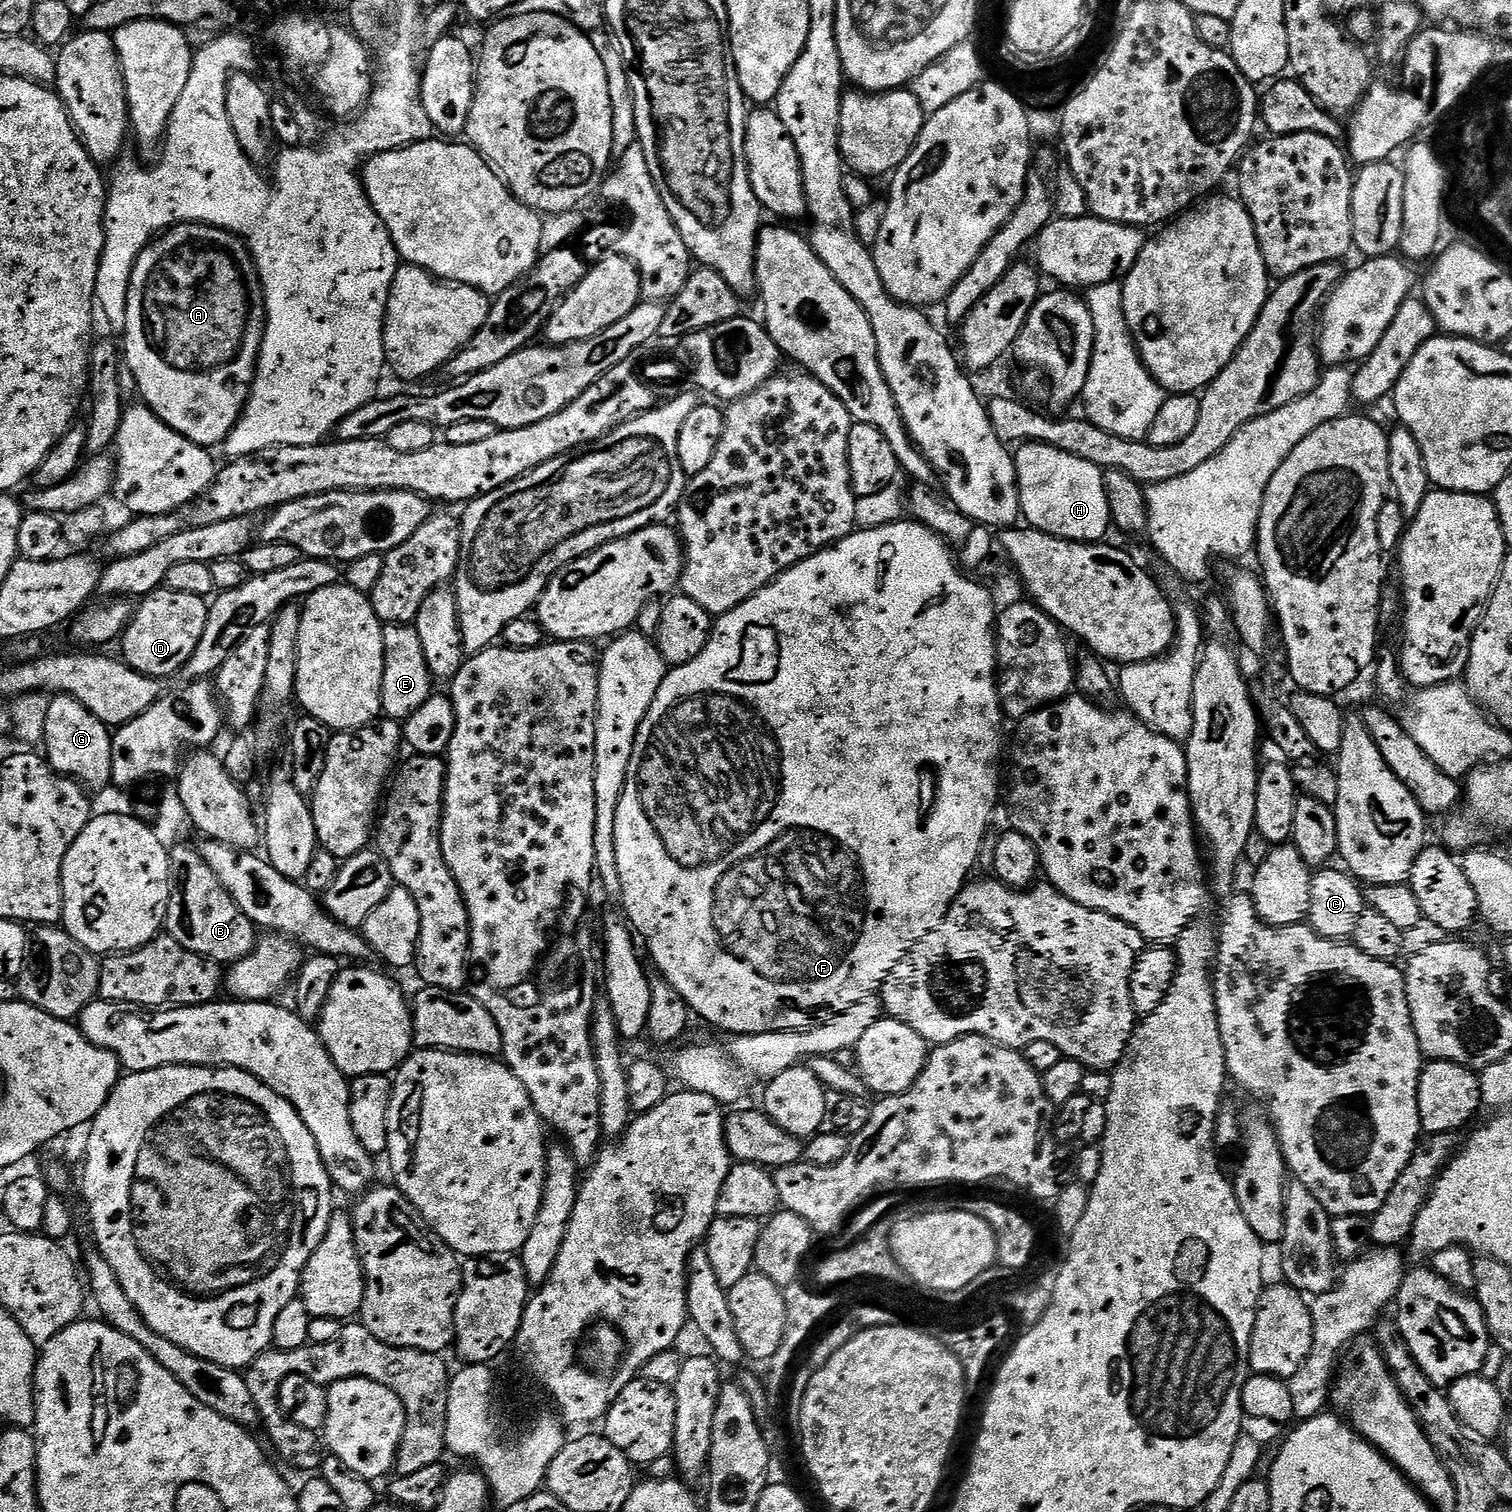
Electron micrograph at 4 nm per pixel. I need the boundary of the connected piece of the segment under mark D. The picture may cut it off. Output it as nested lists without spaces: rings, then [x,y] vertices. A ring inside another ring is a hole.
[[[163,586],[143,597],[135,605],[132,619],[128,621],[128,627],[122,633],[122,641],[124,640],[122,659],[124,663],[147,676],[169,678],[168,676],[174,675],[175,672],[177,675],[183,669],[184,663],[190,658],[190,654],[194,654],[194,650],[202,638],[202,630],[206,630],[208,605],[209,601],[205,597],[194,594],[178,594]]]

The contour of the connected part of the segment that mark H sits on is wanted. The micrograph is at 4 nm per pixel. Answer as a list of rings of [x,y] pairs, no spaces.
[[[1029,444],[1015,449],[1016,481],[1020,491],[1020,515],[1027,527],[1058,539],[1095,544],[1110,532],[1112,515],[1106,502],[1104,472],[1094,462],[1082,462],[1049,444]]]

